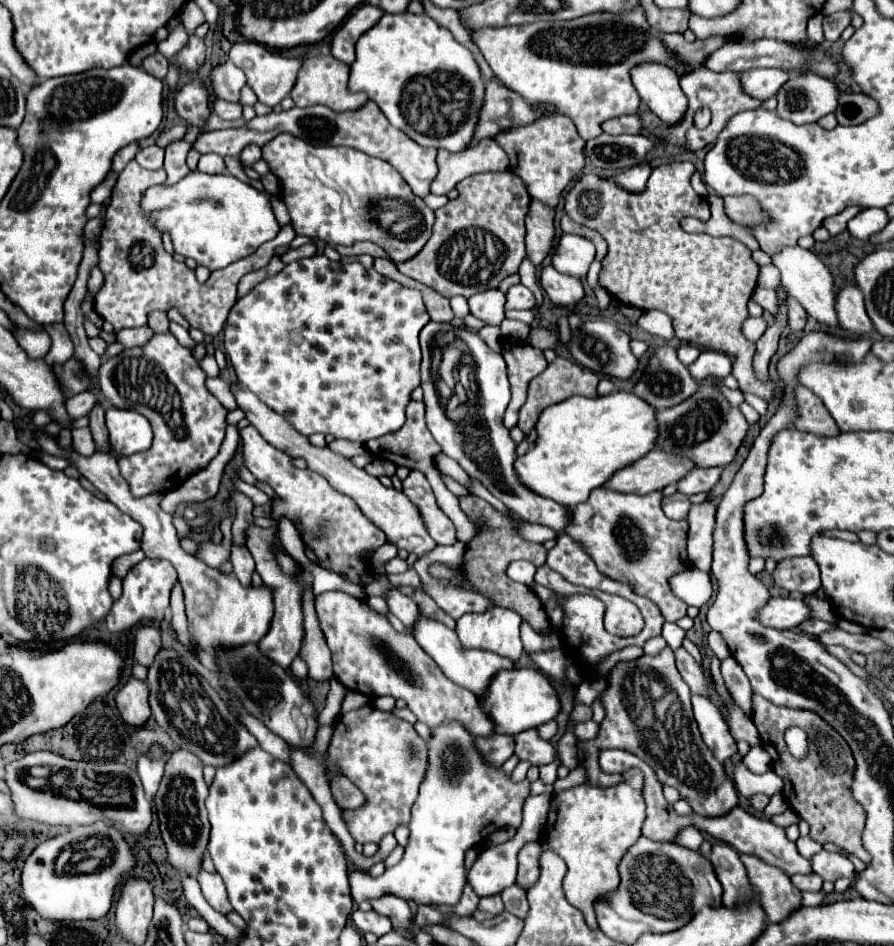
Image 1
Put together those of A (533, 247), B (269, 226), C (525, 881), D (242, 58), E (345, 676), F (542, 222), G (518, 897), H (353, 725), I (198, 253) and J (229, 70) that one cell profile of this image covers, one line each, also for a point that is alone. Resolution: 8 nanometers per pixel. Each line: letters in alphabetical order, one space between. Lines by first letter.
A F
B I
C
D
E
G
H
J

